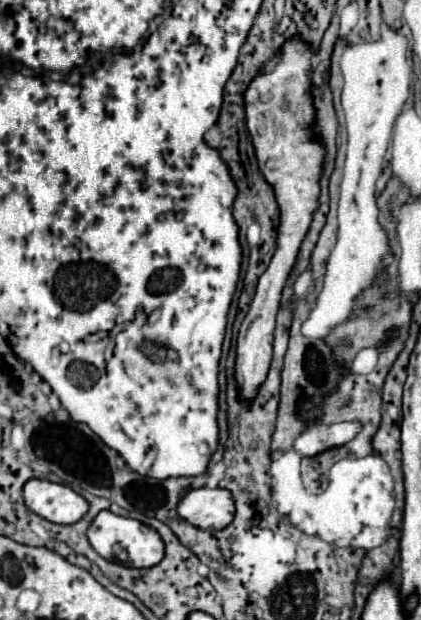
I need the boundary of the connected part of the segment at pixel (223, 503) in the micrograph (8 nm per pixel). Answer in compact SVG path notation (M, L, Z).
M198 488L178 502L178 514L196 528L222 530L234 518L234 500L224 488Z

